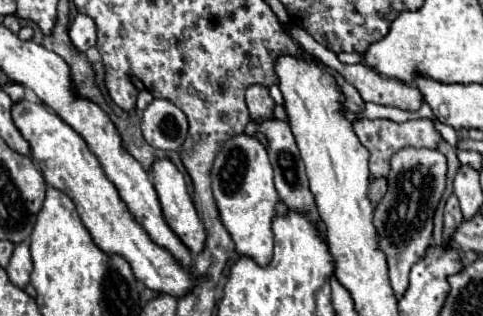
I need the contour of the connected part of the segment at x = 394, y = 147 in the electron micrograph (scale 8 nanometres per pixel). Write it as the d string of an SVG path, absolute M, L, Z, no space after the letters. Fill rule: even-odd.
M359 119L353 123L353 129L359 137L359 141L369 149L371 153L371 159L369 159L369 169L371 169L371 177L377 179L377 177L385 177L387 171L389 171L389 161L391 157L405 149L405 147L415 147L415 149L421 149L421 147L427 147L427 149L435 149L441 135L435 131L433 123L427 121L427 119L415 119L415 121L405 121L405 123L395 123L395 121L389 121L389 119Z

